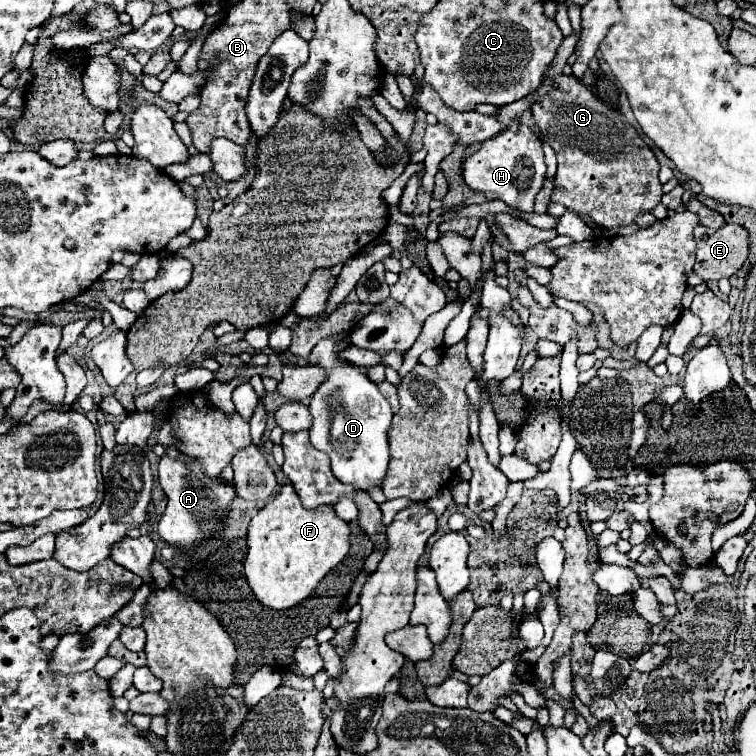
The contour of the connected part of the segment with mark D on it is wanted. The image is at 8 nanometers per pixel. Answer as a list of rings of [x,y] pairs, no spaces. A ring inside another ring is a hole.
[[[346,334],[320,340],[308,356],[310,366],[322,366],[328,372],[328,380],[316,390],[310,400],[310,412],[314,424],[310,428],[310,442],[316,450],[326,452],[332,460],[332,472],[340,482],[354,484],[354,488],[368,492],[374,486],[382,486],[388,470],[388,426],[392,422],[392,410],[388,400],[378,392],[378,386],[360,372],[358,366],[336,360],[340,348],[350,346]]]

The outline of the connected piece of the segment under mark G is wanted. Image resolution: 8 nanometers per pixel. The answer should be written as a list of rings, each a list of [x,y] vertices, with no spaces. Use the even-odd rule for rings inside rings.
[[[558,76],[550,86],[550,94],[532,106],[532,114],[542,130],[542,138],[556,150],[558,172],[552,202],[564,204],[576,214],[588,214],[602,228],[616,228],[632,224],[642,212],[650,212],[662,198],[662,184],[658,180],[658,160],[646,146],[640,134],[624,120],[618,110],[604,108],[604,104],[574,76]]]

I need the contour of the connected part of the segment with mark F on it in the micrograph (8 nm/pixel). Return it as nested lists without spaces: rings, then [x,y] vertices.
[[[290,484],[270,500],[250,522],[248,556],[244,562],[246,580],[256,598],[274,610],[300,604],[350,550],[350,526],[340,520],[332,506],[308,510]]]

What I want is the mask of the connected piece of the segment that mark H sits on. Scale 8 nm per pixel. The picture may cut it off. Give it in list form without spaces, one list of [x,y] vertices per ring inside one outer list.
[[[524,124],[520,126],[520,132],[500,132],[492,140],[486,140],[482,148],[464,162],[462,178],[468,188],[482,192],[486,200],[502,200],[516,212],[532,214],[536,194],[546,178],[546,162],[540,140]]]

